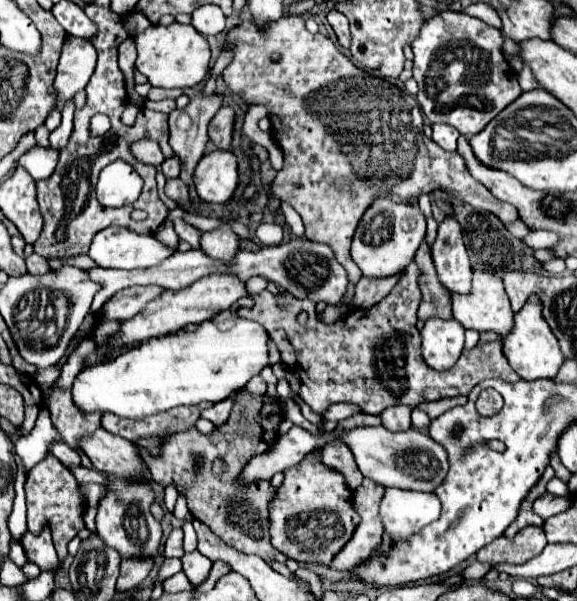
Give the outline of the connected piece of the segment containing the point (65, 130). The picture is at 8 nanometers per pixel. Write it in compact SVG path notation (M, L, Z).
M71 99L67 103L67 107L63 107L63 121L61 121L61 125L55 131L51 131L49 141L51 141L53 149L63 149L63 145L67 143L67 139L71 135L71 129L73 129L73 111L75 111L75 103Z

